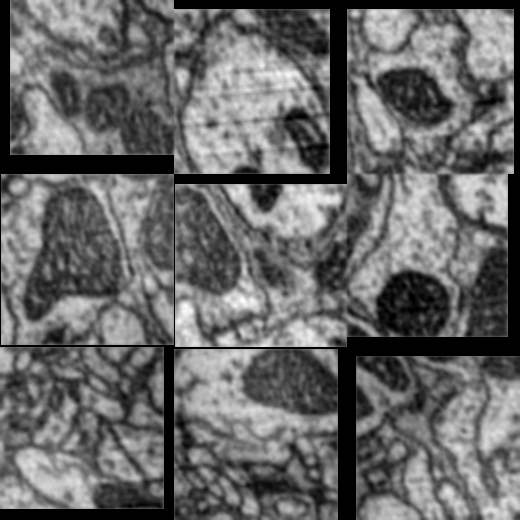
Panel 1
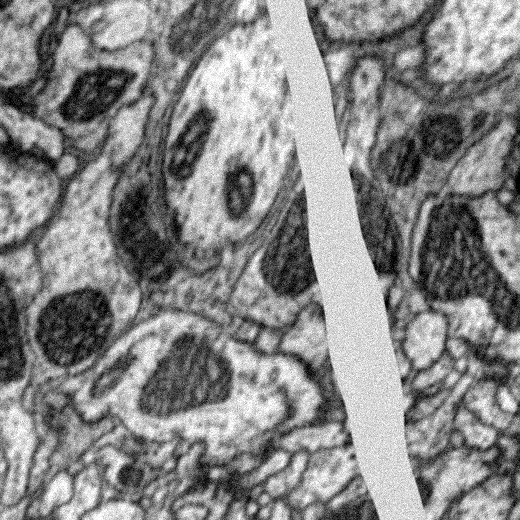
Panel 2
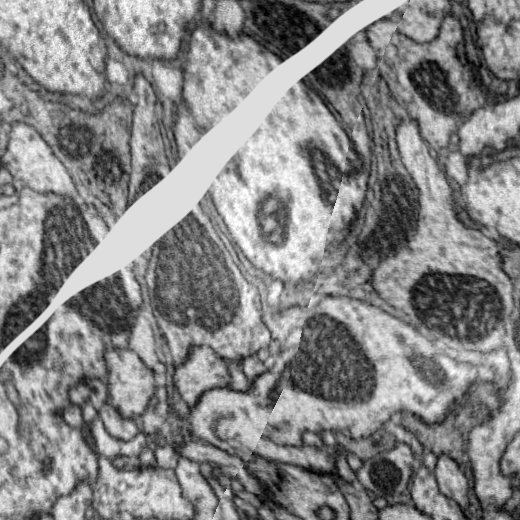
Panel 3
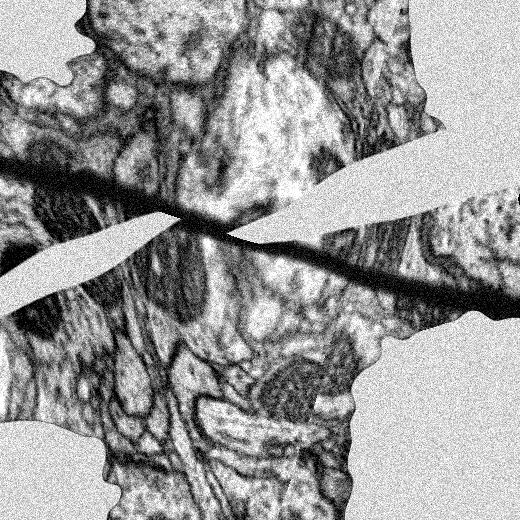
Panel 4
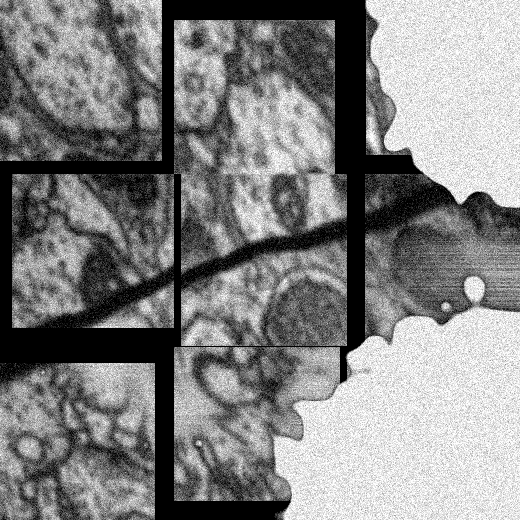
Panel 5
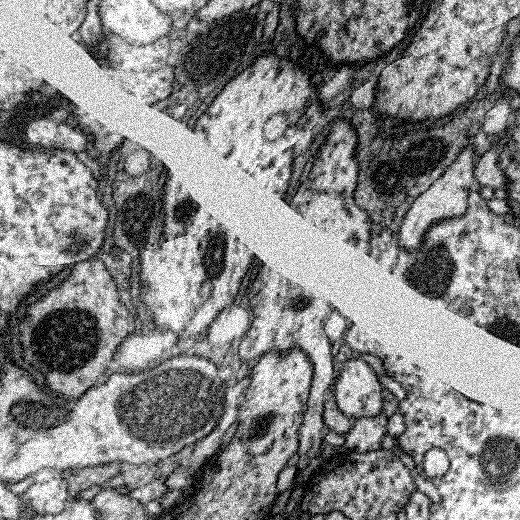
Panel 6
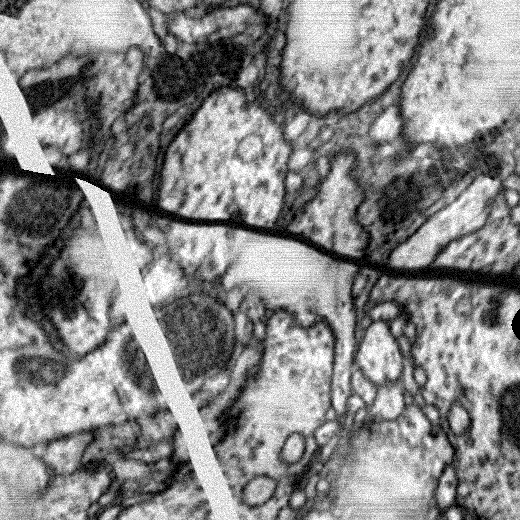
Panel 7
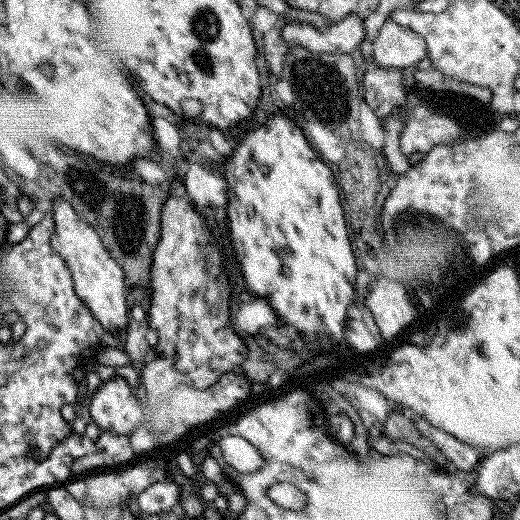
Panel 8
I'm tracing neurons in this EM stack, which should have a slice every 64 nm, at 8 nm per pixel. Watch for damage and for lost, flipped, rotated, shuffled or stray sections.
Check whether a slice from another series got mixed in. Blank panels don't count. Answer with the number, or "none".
none

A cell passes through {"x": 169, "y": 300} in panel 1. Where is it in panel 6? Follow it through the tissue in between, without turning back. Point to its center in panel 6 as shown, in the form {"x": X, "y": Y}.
{"x": 238, "y": 489}

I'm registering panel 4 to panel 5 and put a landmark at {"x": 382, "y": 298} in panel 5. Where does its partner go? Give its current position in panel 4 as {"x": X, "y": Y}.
{"x": 381, "y": 330}

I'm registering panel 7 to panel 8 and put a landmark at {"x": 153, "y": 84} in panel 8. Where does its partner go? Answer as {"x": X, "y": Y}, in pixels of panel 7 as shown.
{"x": 384, "y": 79}

